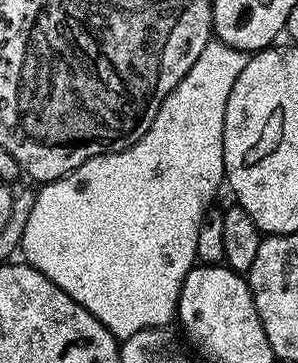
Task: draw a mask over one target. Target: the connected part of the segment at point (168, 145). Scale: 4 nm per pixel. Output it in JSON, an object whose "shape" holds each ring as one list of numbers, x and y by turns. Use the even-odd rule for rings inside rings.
{"shape":[[215,38,209,40,206,50,202,50,202,54,198,54,198,62,194,62,194,66,190,66,190,70,186,70,182,82,178,82,178,86,174,86,172,93,162,102,158,114,154,114,154,122,150,122,150,130,146,130,146,134,142,134,142,138,138,138,138,142,134,142,121,152,107,152,101,156,90,158,86,162,82,162,82,166,75,168,70,174,57,180,47,181,36,193,34,210,30,210,30,219,26,221,26,230,22,234,22,242,19,247,22,256,24,252,23,259,34,270,38,270,46,278,50,278,50,282,54,282,54,286,58,286,66,294,70,294,70,298,74,298,74,302,78,302,86,310,90,310,90,314,94,314,94,318,98,318,98,322,102,322,102,326,106,326,106,330,110,330,110,334,116,337,117,341,129,340,131,336,147,328,162,328,171,325,171,320,173,323,177,319,176,307,182,290,182,282,186,282,186,274,197,263,198,226,209,208,213,207,215,200,212,199,215,198,220,184,222,188,226,180,224,175,226,102,230,98,230,90,234,90,234,82,238,82,238,74,242,74,242,70,246,70,246,62,249,58,249,53,226,46,221,40]]}

